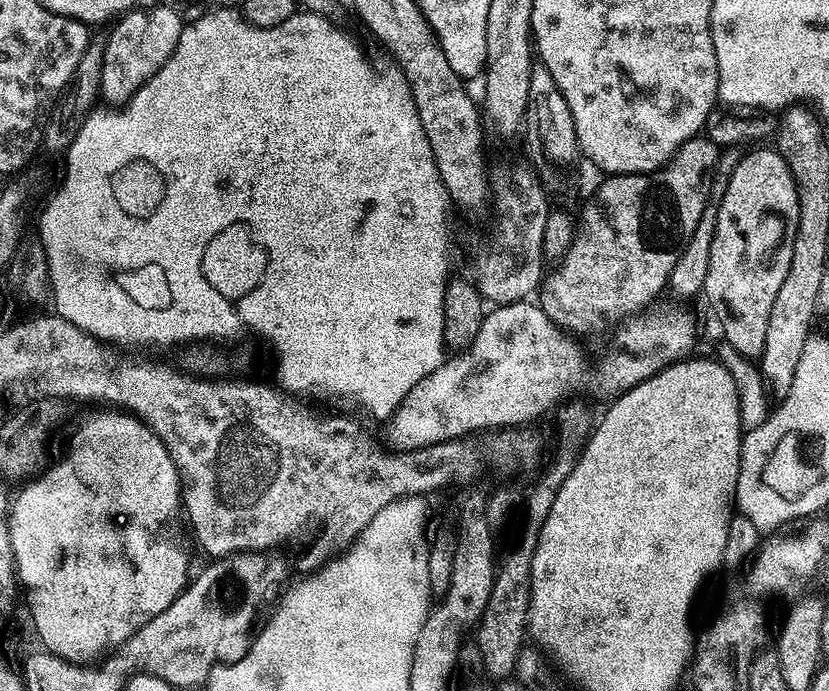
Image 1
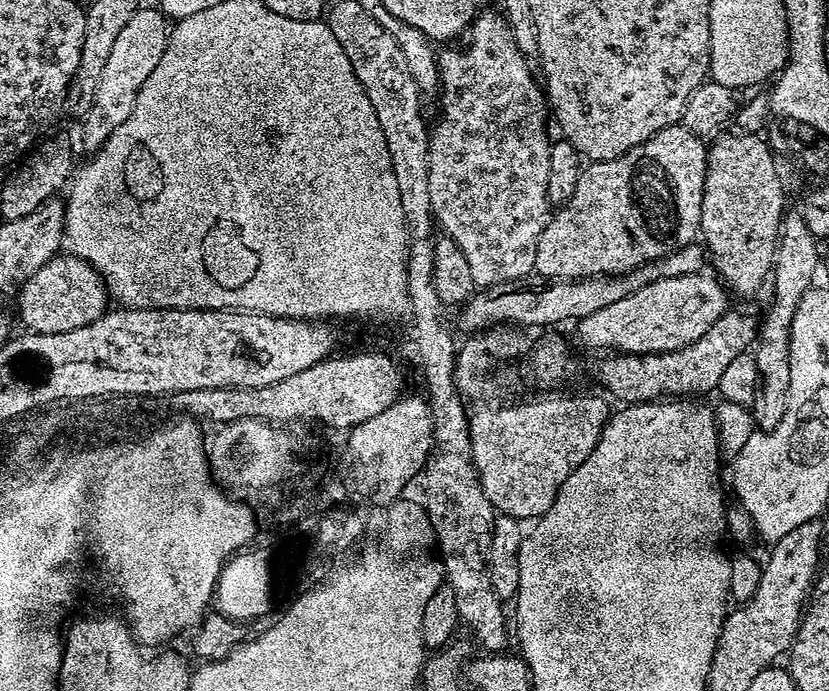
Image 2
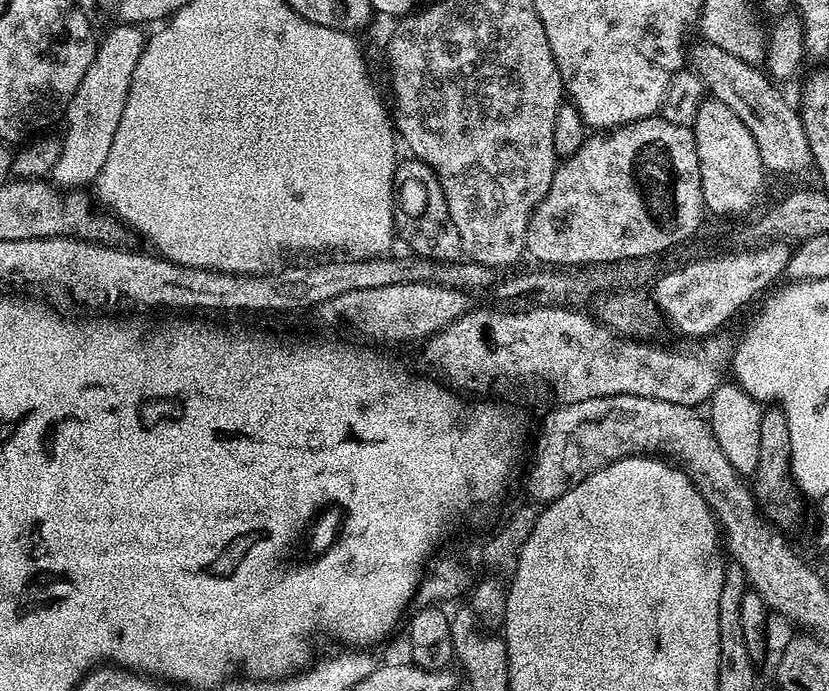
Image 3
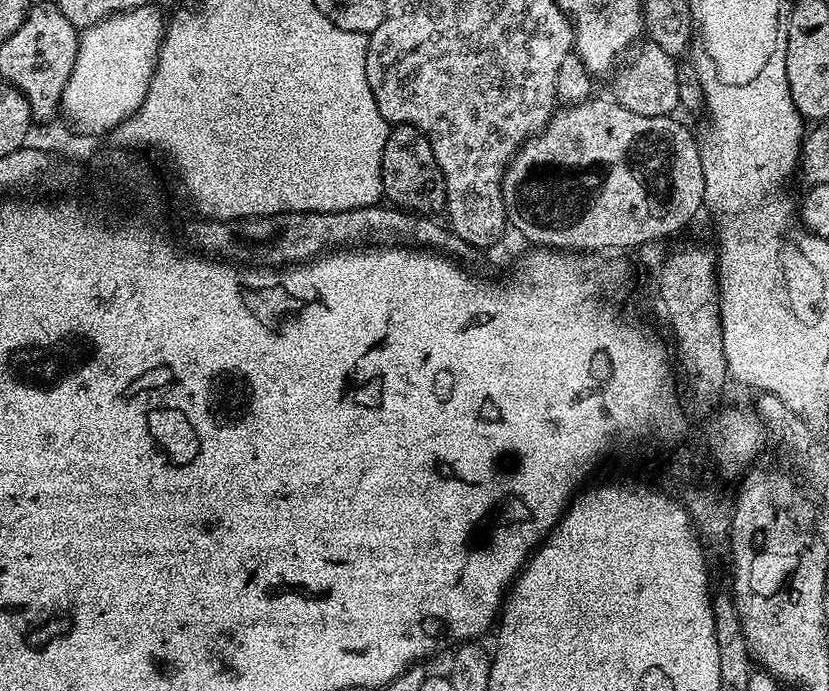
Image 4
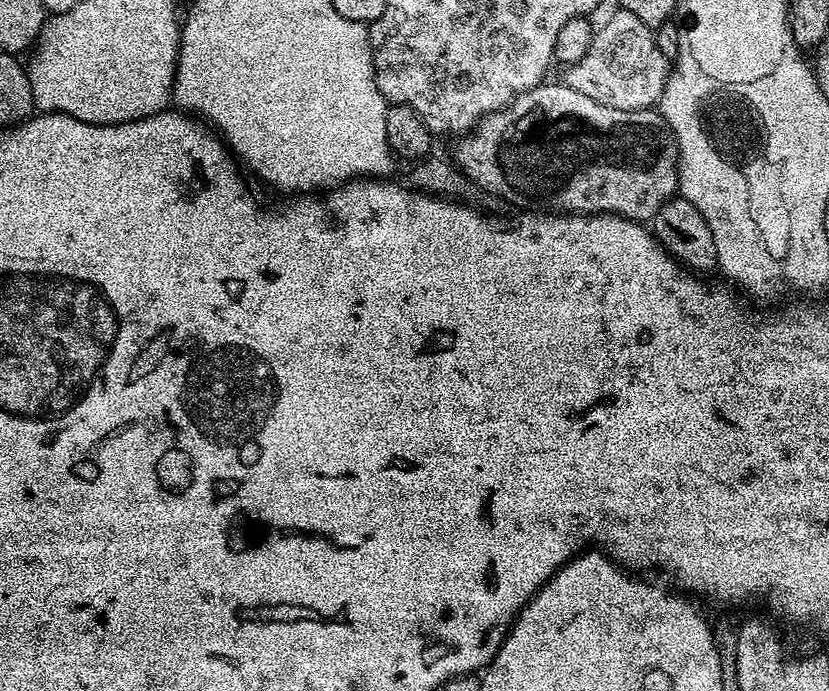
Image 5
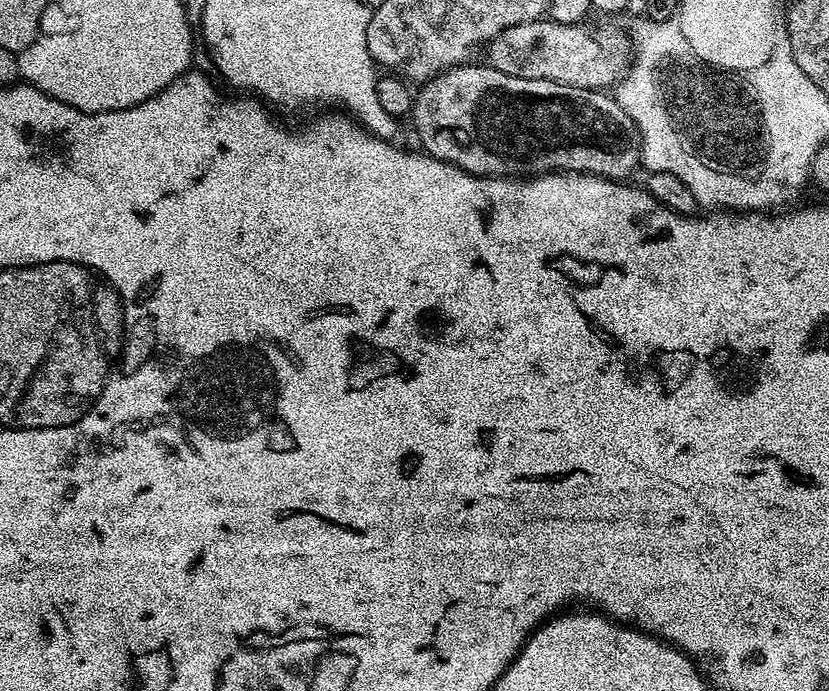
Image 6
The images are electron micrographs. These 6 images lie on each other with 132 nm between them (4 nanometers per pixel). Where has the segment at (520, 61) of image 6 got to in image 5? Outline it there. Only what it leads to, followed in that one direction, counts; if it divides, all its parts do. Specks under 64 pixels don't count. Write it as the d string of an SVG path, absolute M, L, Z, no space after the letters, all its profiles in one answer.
M621 10L614 11L604 25L592 34L590 48L577 64L571 65L562 76L569 88L602 102L602 106L614 106L614 110L643 112L659 105L660 96L668 81L670 62L658 50L651 27L643 24L634 14Z

